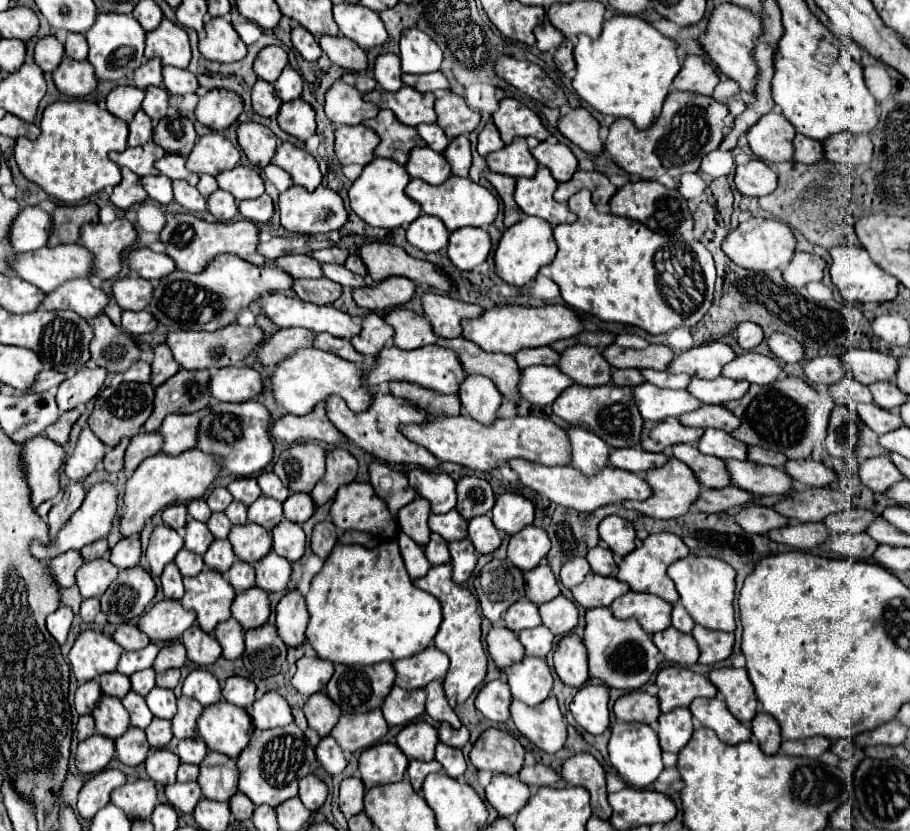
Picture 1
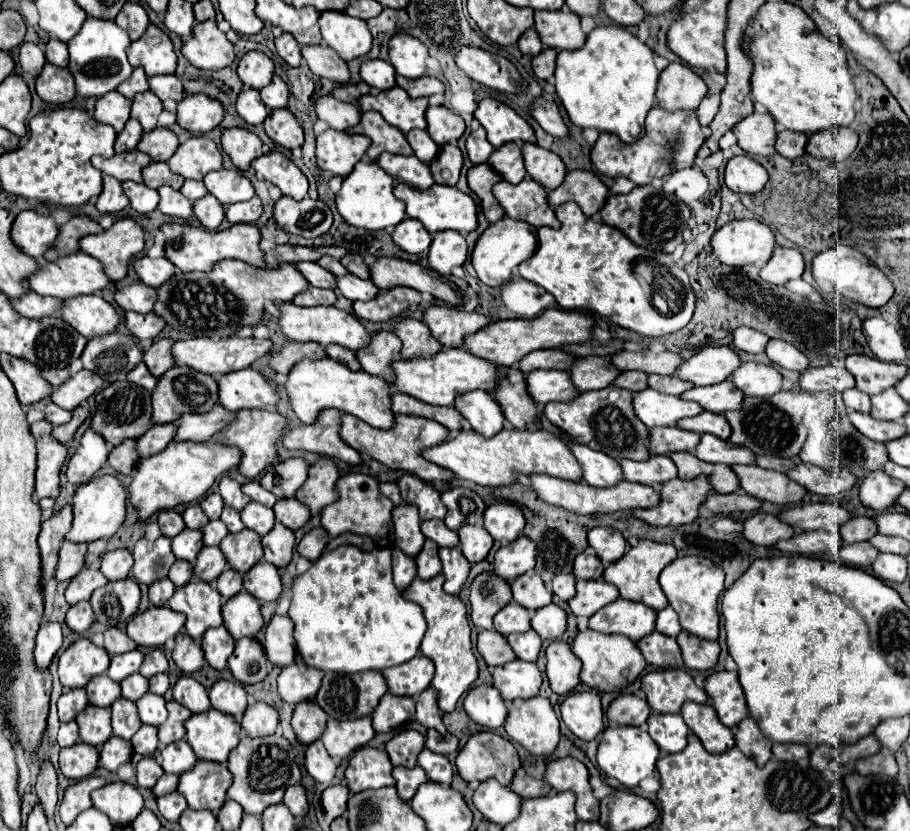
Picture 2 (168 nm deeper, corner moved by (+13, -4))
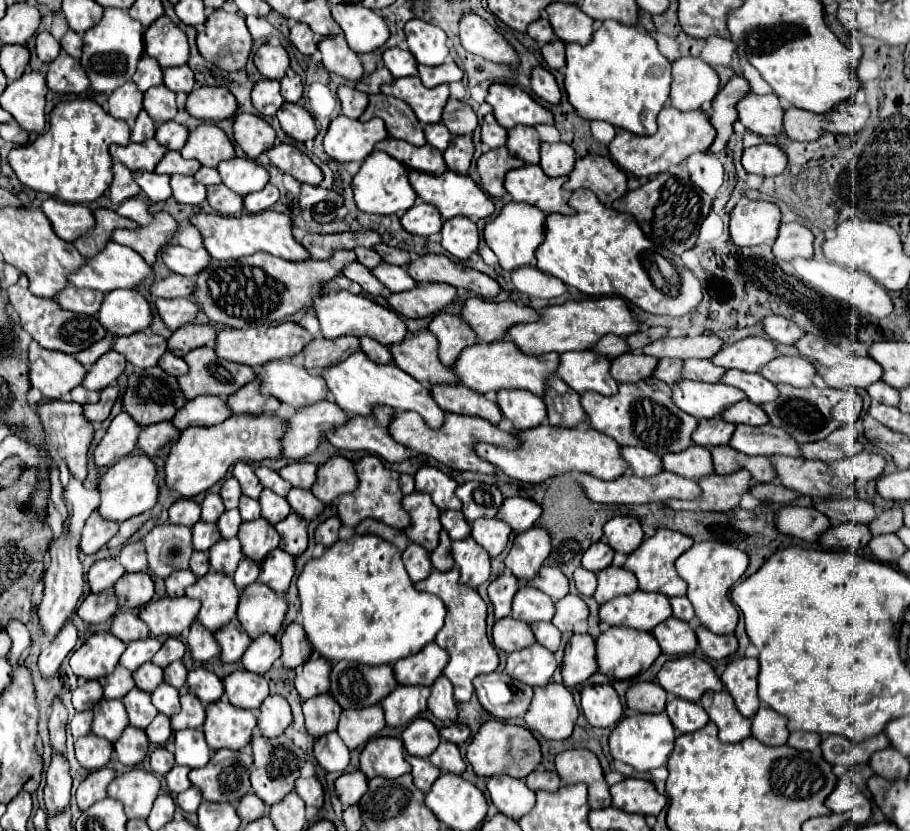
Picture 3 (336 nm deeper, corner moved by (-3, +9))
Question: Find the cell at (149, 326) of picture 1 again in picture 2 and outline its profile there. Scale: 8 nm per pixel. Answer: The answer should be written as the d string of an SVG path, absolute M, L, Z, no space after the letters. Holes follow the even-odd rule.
M126 312L124 314L124 326L128 328L128 332L132 336L136 336L138 340L152 340L156 338L162 328L164 328L164 320L160 320L156 314L138 314L138 312Z

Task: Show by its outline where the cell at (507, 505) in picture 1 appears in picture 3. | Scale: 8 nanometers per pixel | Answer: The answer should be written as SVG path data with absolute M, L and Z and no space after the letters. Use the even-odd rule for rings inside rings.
M522 497L504 499L502 507L496 513L496 517L508 523L516 533L530 529L540 515L542 515L542 507L532 499L522 499Z

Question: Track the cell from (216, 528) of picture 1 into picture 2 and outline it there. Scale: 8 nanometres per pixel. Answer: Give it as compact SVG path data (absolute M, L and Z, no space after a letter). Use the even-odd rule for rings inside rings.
M210 520L202 528L202 534L204 534L204 544L206 546L218 546L222 542L222 538L228 534L228 530L226 530L222 520Z

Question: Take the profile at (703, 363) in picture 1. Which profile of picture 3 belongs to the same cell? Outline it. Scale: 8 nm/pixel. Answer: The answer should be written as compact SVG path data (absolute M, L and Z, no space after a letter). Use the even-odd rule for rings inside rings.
M746 337L738 343L724 345L720 353L712 357L714 365L726 369L740 369L748 373L760 373L760 369L776 357L776 345L764 337Z

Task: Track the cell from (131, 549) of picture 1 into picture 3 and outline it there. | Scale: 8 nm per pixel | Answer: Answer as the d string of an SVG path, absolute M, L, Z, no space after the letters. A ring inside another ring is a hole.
M142 541L124 545L122 551L120 551L120 555L118 555L118 559L120 559L120 563L124 565L124 569L128 573L132 573L132 571L146 571L148 569L146 549L144 549L144 543Z

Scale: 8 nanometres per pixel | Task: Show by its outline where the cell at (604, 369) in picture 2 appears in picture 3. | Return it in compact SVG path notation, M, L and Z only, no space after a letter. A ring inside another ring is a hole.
M626 353L612 361L612 377L618 383L632 383L652 377L652 369L656 367L658 359L640 355L640 353Z

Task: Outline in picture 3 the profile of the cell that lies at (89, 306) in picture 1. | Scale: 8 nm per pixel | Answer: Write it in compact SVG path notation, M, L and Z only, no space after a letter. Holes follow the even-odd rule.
M116 289L106 293L98 321L118 337L140 333L152 323L152 307L136 289Z

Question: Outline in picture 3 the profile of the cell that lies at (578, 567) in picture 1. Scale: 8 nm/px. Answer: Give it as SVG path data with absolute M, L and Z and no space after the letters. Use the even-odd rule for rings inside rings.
M578 567L574 571L574 583L576 583L576 589L580 591L580 595L592 597L596 591L596 573L586 571L584 567Z

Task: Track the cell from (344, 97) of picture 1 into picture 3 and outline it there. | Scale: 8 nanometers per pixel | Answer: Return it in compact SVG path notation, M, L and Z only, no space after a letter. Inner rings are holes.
M348 85L338 87L338 99L342 103L342 113L350 119L358 119L364 113L364 109L368 107L368 95L364 95L362 91L356 91L354 87L348 87Z

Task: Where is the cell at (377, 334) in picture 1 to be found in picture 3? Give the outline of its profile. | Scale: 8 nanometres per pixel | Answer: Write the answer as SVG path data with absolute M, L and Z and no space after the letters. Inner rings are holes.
M430 331L408 333L402 343L390 345L390 351L394 355L394 363L416 381L424 385L456 385L456 375L452 375L452 369L442 365L438 359L436 337Z

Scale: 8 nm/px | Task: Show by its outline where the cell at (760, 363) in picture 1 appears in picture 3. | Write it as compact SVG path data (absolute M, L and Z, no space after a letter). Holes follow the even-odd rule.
M778 357L774 361L770 361L762 371L762 377L766 377L768 381L772 381L774 385L780 383L788 383L794 387L810 387L812 385L812 377L816 375L816 369L812 365L812 361L804 359L804 357Z

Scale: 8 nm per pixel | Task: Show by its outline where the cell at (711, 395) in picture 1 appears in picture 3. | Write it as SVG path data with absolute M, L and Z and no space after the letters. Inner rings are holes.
M730 369L722 377L722 383L742 389L748 395L748 399L756 405L764 405L764 403L776 399L776 395L780 395L776 385L770 383L768 379L764 379L760 373L746 373L746 371Z

